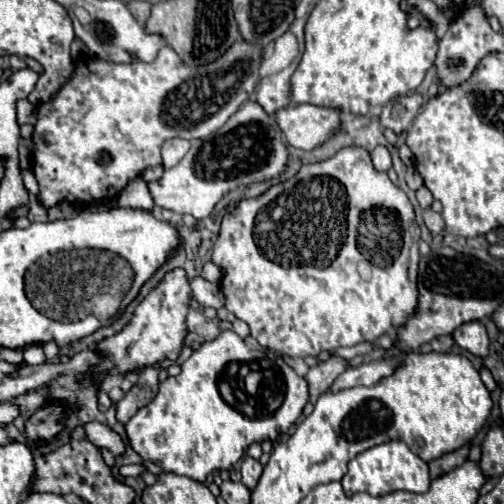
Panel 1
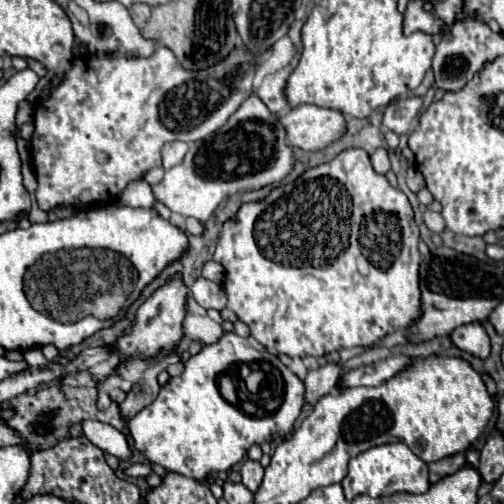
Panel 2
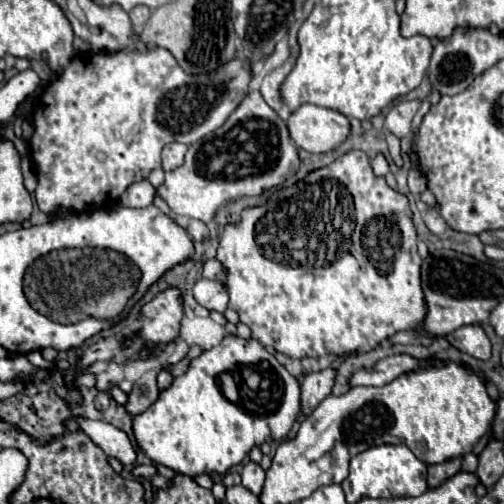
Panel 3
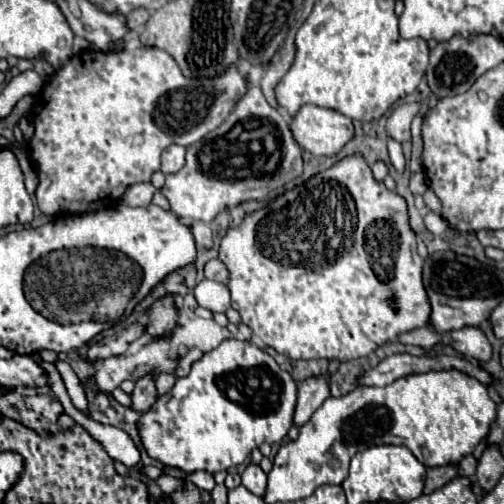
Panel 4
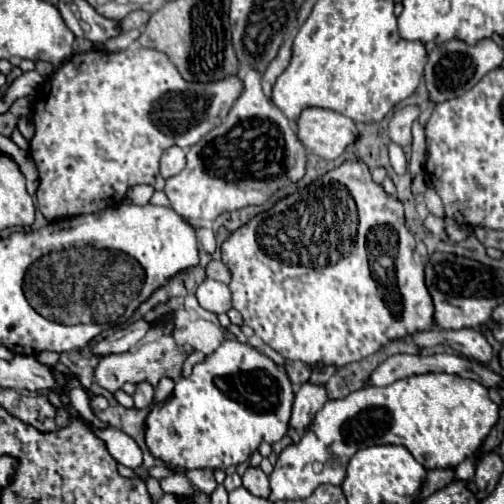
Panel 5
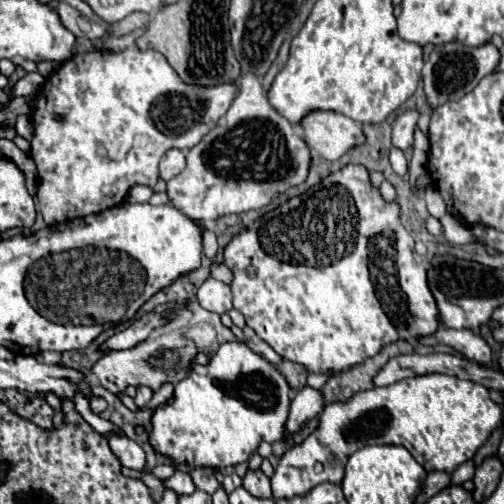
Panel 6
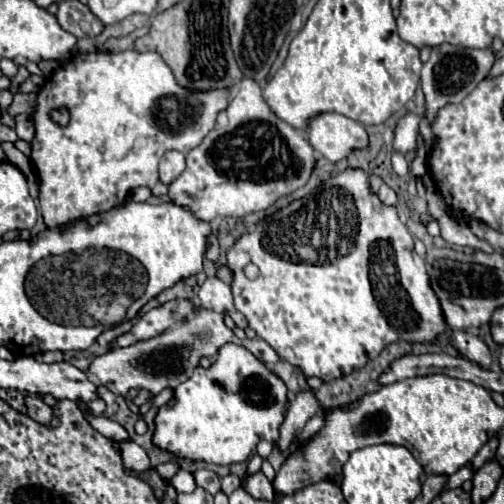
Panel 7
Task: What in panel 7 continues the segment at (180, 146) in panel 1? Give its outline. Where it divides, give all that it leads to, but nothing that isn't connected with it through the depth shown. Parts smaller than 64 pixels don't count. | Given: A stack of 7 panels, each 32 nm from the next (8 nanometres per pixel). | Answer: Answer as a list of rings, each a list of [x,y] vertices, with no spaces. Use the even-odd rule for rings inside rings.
[[[166,152],[164,158],[160,160],[160,182],[162,184],[172,184],[172,180],[176,180],[176,176],[180,176],[184,172],[184,154],[182,152]]]

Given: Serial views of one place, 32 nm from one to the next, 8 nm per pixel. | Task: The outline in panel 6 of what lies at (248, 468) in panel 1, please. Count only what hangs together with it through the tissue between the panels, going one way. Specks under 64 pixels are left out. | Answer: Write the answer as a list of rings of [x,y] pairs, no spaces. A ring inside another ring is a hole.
[[[248,470],[244,476],[244,488],[256,498],[272,498],[270,480],[264,476],[262,470],[256,470],[256,472]]]

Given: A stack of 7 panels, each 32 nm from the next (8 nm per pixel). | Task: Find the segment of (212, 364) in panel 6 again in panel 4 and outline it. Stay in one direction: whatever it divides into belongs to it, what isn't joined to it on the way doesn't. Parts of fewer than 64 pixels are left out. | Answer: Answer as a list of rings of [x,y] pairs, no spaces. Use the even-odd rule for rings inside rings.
[[[224,340],[218,348],[204,354],[202,360],[194,362],[190,374],[186,378],[178,378],[168,394],[158,398],[156,404],[140,418],[138,426],[144,448],[154,460],[160,460],[164,466],[172,466],[182,472],[194,472],[194,470],[218,472],[242,464],[250,456],[250,452],[258,448],[262,442],[268,444],[280,442],[292,426],[294,406],[296,406],[296,382],[282,366],[274,362],[272,356],[268,356],[262,348],[250,342]],[[248,374],[258,378],[256,388],[248,384]],[[226,376],[232,376],[236,390],[242,394],[238,402],[228,398]]]

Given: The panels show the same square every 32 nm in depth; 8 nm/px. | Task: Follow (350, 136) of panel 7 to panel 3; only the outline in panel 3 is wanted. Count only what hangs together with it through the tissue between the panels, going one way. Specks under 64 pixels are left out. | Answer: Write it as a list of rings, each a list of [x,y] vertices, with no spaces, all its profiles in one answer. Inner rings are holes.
[[[302,104],[286,120],[292,142],[312,154],[324,154],[338,148],[348,138],[350,120],[328,108]]]

